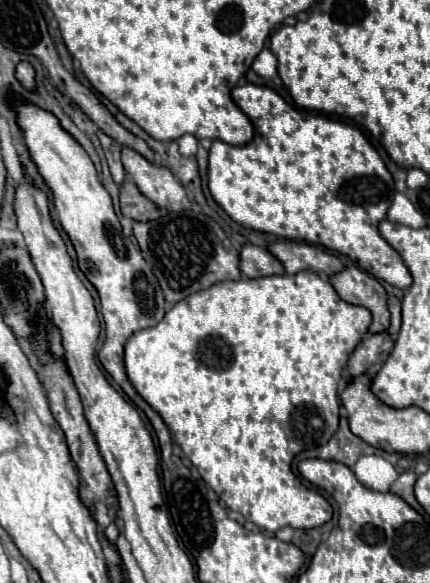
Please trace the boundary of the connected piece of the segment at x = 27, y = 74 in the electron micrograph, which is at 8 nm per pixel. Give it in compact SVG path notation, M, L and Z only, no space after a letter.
M20 62L16 68L16 78L22 82L26 88L34 88L34 68L28 62Z

